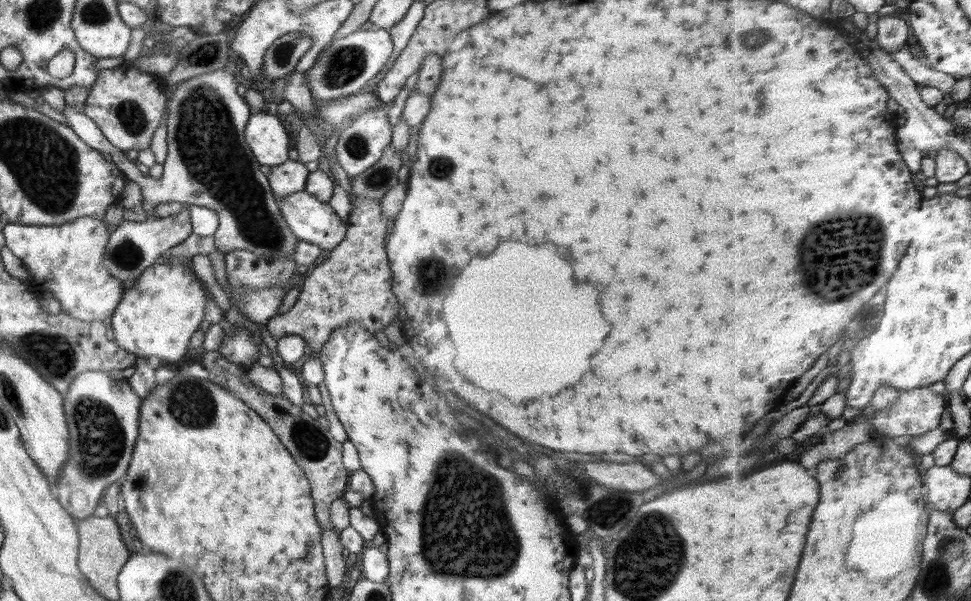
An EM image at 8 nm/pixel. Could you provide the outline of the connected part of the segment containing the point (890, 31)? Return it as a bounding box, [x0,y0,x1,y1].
[877,15,914,53]

